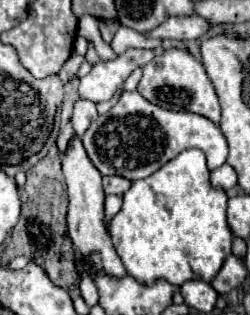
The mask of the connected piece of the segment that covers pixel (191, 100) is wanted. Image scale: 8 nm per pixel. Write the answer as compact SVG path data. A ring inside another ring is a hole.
M168 49L160 57L150 61L144 67L144 75L138 83L138 93L146 101L150 101L162 109L200 113L200 115L212 119L214 123L220 121L218 95L212 87L212 81L208 79L208 75L204 71L204 65L184 49Z

